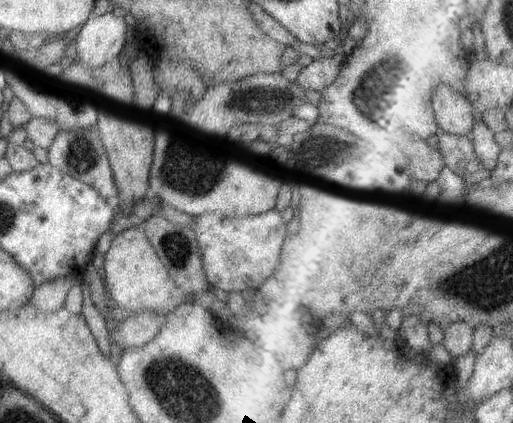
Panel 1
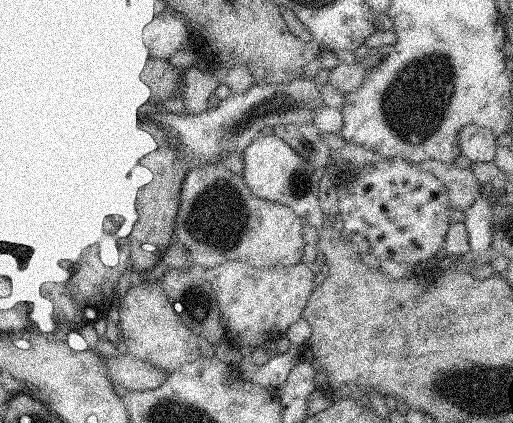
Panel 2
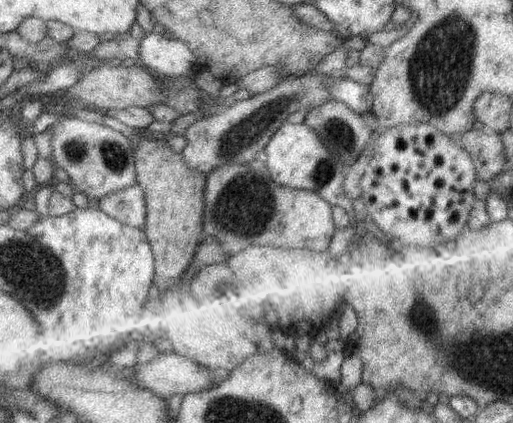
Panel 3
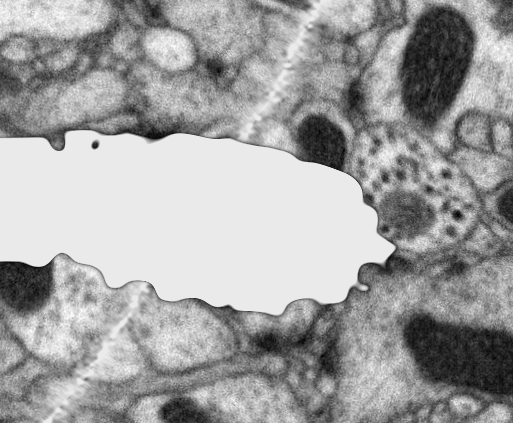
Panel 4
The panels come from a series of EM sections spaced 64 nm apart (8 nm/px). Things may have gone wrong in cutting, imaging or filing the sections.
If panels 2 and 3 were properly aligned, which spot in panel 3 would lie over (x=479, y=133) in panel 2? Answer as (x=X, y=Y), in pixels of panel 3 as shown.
(x=500, y=97)

